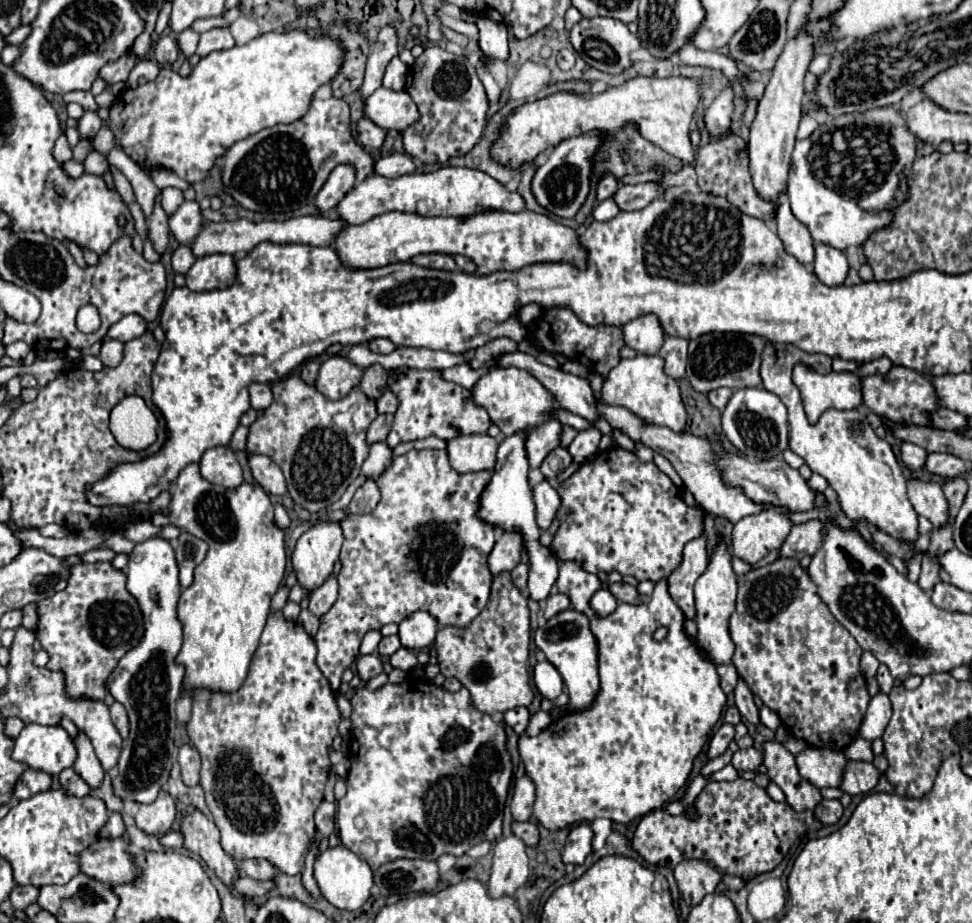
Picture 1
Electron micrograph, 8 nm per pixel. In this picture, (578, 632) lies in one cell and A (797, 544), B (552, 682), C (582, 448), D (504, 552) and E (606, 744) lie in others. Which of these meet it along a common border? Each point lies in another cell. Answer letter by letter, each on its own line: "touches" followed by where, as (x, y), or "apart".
A: apart
B: touches (557, 671)
C: apart
D: apart
E: touches (597, 662)

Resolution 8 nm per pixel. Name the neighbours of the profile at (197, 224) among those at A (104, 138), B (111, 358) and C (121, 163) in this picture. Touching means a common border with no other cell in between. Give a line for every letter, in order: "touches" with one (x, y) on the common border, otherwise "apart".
A: apart
B: apart
C: apart

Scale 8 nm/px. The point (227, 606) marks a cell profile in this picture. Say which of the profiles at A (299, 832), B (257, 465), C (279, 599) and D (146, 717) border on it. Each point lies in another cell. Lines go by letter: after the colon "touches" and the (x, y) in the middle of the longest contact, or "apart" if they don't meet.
A: touches (248, 667)
B: touches (263, 489)
C: touches (273, 595)
D: touches (181, 644)

